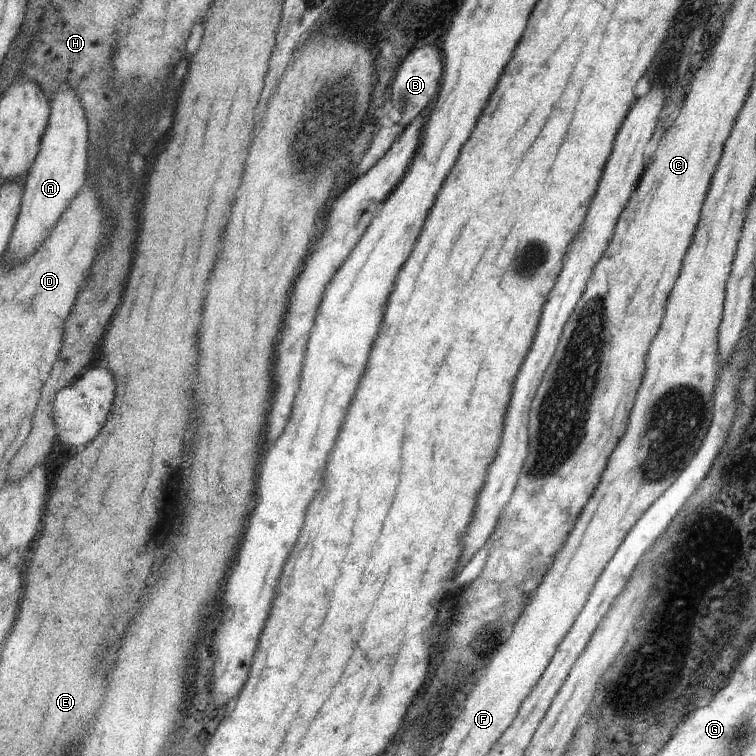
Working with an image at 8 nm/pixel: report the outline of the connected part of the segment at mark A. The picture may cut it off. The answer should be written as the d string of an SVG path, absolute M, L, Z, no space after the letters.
M61 88L50 104L49 126L43 136L39 156L31 166L21 212L15 225L15 236L9 244L11 256L17 258L31 256L39 248L39 244L51 234L61 214L67 212L71 202L86 188L89 180L91 129L77 92L73 88Z

